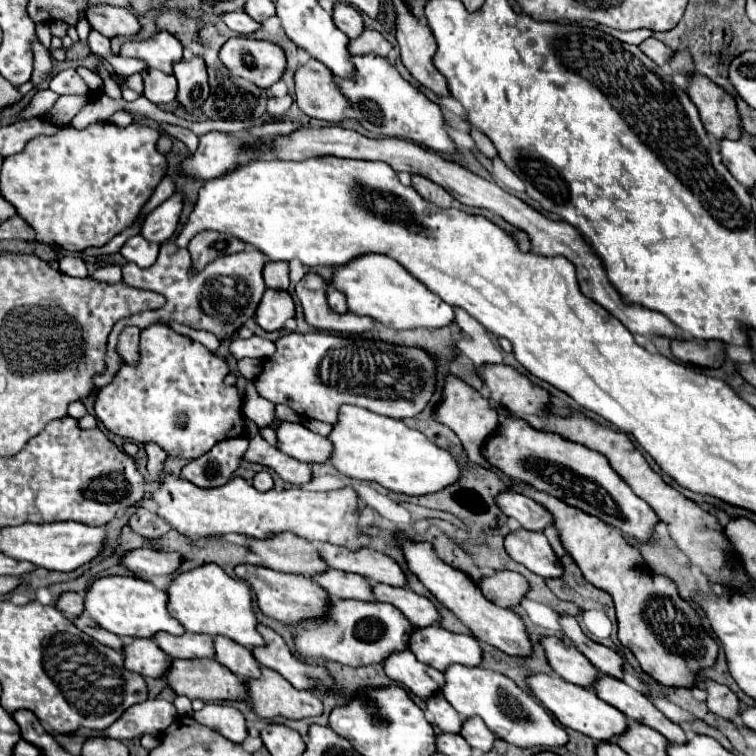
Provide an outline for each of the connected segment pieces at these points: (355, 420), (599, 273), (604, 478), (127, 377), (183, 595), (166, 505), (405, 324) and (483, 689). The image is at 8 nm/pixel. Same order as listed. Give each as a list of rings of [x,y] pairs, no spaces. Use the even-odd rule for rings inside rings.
[[[342,405],[328,439],[334,447],[330,465],[336,471],[352,479],[374,481],[394,493],[434,493],[458,479],[458,465],[446,449],[436,447],[420,431],[406,427],[402,421],[388,419],[362,407]]]
[[[330,125],[330,127],[322,127],[322,129],[300,127],[300,129],[296,129],[296,131],[288,133],[288,135],[276,135],[272,139],[268,139],[268,141],[256,139],[252,143],[250,151],[252,151],[252,155],[256,159],[302,161],[302,159],[314,157],[314,155],[336,155],[336,157],[348,157],[348,159],[370,159],[370,161],[384,161],[384,163],[388,163],[396,173],[398,171],[408,171],[408,173],[424,175],[430,181],[434,181],[440,187],[444,187],[460,203],[464,203],[468,207],[488,209],[488,211],[500,215],[510,225],[522,229],[530,237],[530,243],[532,243],[530,253],[534,253],[534,255],[564,255],[566,259],[570,259],[576,265],[578,283],[580,283],[582,293],[586,297],[594,299],[606,311],[610,311],[616,319],[620,319],[622,325],[630,333],[666,335],[666,337],[672,337],[672,339],[680,337],[676,333],[674,323],[668,317],[662,317],[662,313],[654,313],[654,311],[650,311],[650,309],[646,309],[642,305],[636,305],[636,303],[632,303],[632,305],[624,303],[622,295],[608,281],[608,277],[604,273],[604,267],[602,267],[602,261],[592,253],[588,243],[578,233],[578,229],[574,229],[566,221],[552,221],[552,219],[544,217],[542,213],[538,213],[534,207],[530,207],[522,199],[518,199],[518,197],[506,193],[504,189],[500,189],[496,183],[490,183],[490,181],[470,173],[460,163],[456,163],[452,159],[444,159],[442,155],[438,155],[434,151],[426,151],[420,145],[414,145],[412,141],[404,141],[404,139],[368,139],[368,137],[364,137],[364,135],[356,133],[356,131],[344,129],[340,125]]]
[[[500,415],[496,433],[486,439],[482,447],[482,457],[508,477],[558,497],[566,505],[578,507],[588,515],[600,517],[604,523],[614,525],[622,533],[634,535],[640,543],[650,539],[652,527],[658,521],[652,507],[634,495],[634,491],[622,481],[622,477],[618,477],[602,453],[564,439],[558,433],[534,429],[520,417]]]
[[[152,325],[142,331],[140,335],[140,359],[136,365],[122,363],[120,371],[116,373],[114,381],[96,393],[96,417],[106,429],[112,433],[134,441],[158,443],[166,453],[184,457],[184,459],[198,459],[202,453],[208,453],[218,441],[230,437],[244,437],[244,415],[242,415],[242,395],[236,387],[226,387],[224,377],[228,375],[230,367],[224,357],[210,353],[204,345],[178,335],[166,325]]]
[[[204,563],[200,567],[194,567],[190,571],[184,571],[184,573],[178,573],[176,579],[172,579],[172,583],[168,585],[166,589],[170,601],[168,601],[168,613],[178,619],[182,623],[182,627],[186,631],[192,631],[192,633],[206,633],[206,635],[224,635],[244,647],[258,647],[258,645],[264,645],[264,639],[258,635],[256,631],[256,617],[254,617],[254,611],[252,611],[252,597],[250,597],[250,589],[244,581],[240,579],[232,579],[228,577],[220,565],[216,563]]]
[[[164,471],[160,481],[152,491],[152,501],[158,505],[156,513],[168,521],[176,531],[188,537],[208,537],[224,533],[240,533],[246,537],[268,537],[270,533],[290,531],[308,541],[326,541],[334,545],[346,545],[358,549],[356,541],[358,515],[356,515],[356,491],[352,487],[342,487],[336,491],[316,493],[304,491],[300,487],[284,491],[256,491],[242,477],[232,477],[226,485],[214,489],[202,489],[182,477],[174,477]]]
[[[364,253],[350,259],[344,265],[334,267],[332,287],[346,295],[348,311],[354,315],[368,315],[392,329],[414,329],[414,327],[444,327],[454,321],[454,311],[426,285],[418,283],[398,261],[378,255]]]
[[[450,665],[444,671],[444,687],[442,695],[446,701],[462,715],[472,717],[478,715],[488,729],[518,747],[544,747],[552,749],[556,745],[564,745],[568,741],[568,735],[562,727],[558,727],[552,719],[552,715],[524,689],[520,689],[512,679],[480,669],[480,667],[466,667],[466,665]]]

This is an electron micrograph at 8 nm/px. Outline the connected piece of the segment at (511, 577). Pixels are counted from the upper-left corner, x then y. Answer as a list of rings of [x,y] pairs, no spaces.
[[[496,571],[490,577],[482,577],[478,581],[478,587],[494,605],[512,607],[526,595],[528,581],[514,571]]]

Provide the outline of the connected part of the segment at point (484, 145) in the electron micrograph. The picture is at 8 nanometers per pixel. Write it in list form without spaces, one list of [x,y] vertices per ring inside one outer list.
[[[472,129],[470,131],[470,135],[472,135],[472,139],[474,139],[474,143],[476,143],[476,147],[486,155],[486,157],[496,157],[496,149],[494,149],[494,145],[492,145],[492,141],[482,133],[482,131],[478,131],[478,129]]]

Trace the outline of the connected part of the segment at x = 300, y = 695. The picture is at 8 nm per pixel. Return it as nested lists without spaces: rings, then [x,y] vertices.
[[[262,667],[262,677],[246,679],[252,711],[262,719],[278,715],[290,719],[316,717],[322,713],[322,701],[314,691],[292,687],[278,671]]]

